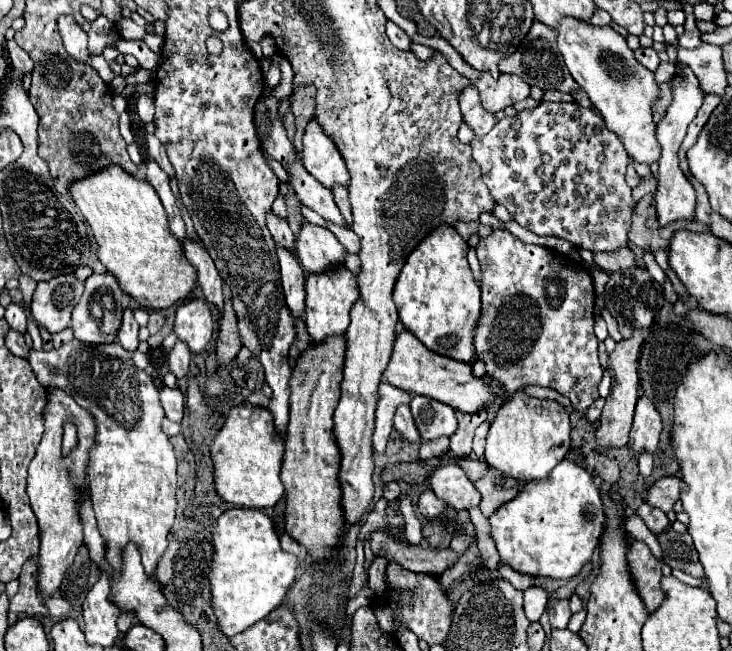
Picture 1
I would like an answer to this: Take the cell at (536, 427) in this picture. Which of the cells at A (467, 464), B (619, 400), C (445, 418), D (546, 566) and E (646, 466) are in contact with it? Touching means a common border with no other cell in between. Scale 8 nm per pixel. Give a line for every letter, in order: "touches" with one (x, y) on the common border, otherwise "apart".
A: touches (486, 462)
B: apart
C: apart
D: touches (547, 477)
E: apart

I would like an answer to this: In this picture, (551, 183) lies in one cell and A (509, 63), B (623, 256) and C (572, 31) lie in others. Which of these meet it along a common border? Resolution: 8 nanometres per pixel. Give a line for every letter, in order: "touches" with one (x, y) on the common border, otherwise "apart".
A: touches (582, 105)
B: touches (609, 251)
C: touches (613, 131)

